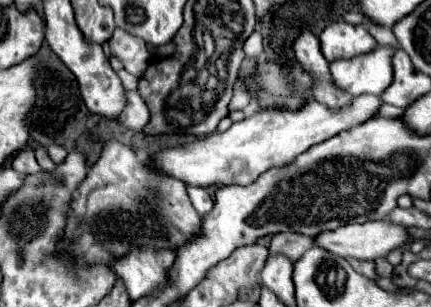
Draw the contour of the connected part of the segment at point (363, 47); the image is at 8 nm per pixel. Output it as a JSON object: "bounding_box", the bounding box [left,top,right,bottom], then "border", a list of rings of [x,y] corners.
{"bounding_box":[320,22,378,62],"border":[[[334,22],[326,26],[324,32],[320,34],[320,44],[322,54],[326,56],[328,62],[336,58],[354,58],[358,54],[372,52],[378,46],[378,42],[366,30],[364,24],[350,26],[344,22]]]}

